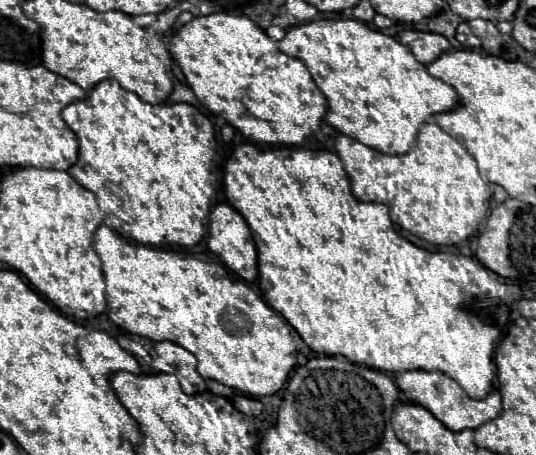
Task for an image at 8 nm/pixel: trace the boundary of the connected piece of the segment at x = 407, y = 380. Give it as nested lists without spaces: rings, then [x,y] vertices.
[[[406,371],[400,375],[398,387],[412,403],[418,403],[426,411],[430,411],[432,417],[450,431],[462,431],[462,429],[476,431],[478,427],[494,421],[502,413],[502,399],[498,391],[492,391],[484,399],[470,399],[458,383],[436,371]]]

